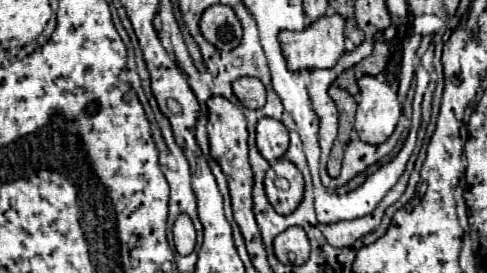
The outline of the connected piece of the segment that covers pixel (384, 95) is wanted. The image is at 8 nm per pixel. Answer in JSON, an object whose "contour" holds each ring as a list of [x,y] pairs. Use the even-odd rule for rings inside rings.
{"contour":[[[365,75],[357,81],[361,99],[355,115],[355,131],[363,143],[381,145],[385,143],[401,117],[401,105],[397,93],[379,79]]]}

